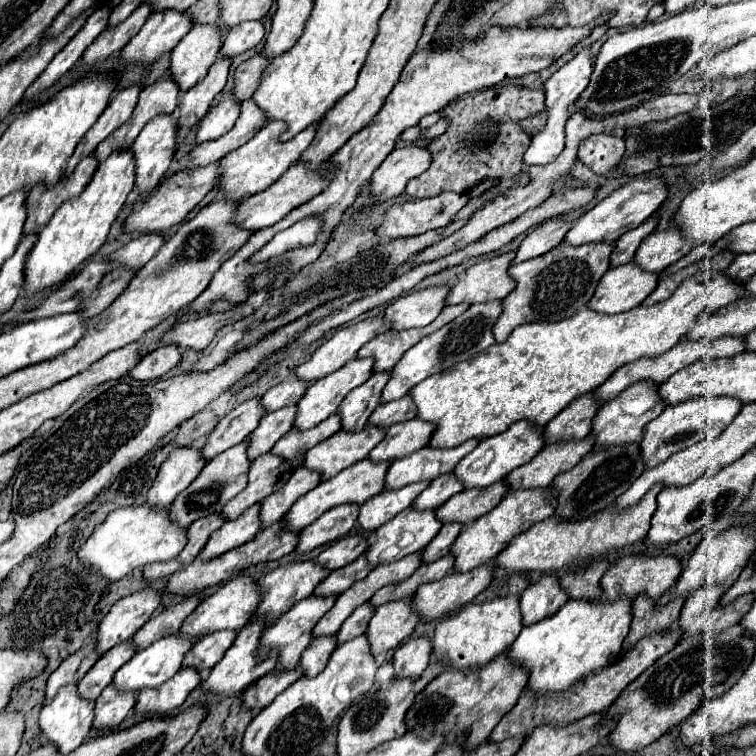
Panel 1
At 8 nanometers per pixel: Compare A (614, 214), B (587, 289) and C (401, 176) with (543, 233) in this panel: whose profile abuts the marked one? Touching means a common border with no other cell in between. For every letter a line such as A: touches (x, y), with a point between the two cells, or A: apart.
A: touches (565, 233)
B: touches (538, 255)
C: apart

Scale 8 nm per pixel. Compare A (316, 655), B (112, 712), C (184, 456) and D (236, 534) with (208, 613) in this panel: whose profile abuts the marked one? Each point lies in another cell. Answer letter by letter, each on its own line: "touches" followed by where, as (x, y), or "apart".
A: apart
B: apart
C: apart
D: apart

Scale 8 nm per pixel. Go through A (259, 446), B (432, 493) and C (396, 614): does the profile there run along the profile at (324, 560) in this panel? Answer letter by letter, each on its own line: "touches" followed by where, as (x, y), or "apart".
A: apart
B: apart
C: apart

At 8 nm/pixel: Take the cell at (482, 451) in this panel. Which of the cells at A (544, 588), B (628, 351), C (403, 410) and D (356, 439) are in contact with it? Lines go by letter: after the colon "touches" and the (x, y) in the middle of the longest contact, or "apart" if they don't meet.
A: apart
B: touches (511, 425)
C: apart
D: apart

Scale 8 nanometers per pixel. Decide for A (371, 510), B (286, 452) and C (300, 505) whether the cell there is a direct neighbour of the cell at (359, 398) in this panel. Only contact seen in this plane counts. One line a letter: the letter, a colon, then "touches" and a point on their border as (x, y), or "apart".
A: apart
B: touches (339, 419)
C: apart

